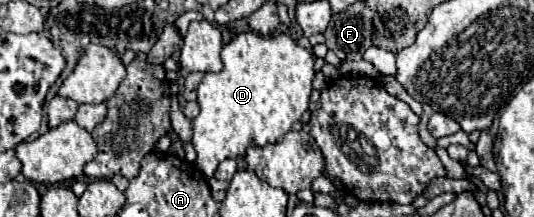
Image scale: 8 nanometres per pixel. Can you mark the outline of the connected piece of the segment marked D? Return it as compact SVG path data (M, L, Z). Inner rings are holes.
M255 32L239 34L235 40L223 46L221 50L223 70L217 74L205 74L197 88L197 104L201 108L199 116L193 120L191 144L197 152L197 168L211 178L217 170L217 164L225 158L245 156L249 146L265 146L281 142L283 136L291 130L295 122L301 120L303 112L309 108L311 82L315 78L313 54L299 46L291 36L259 36Z

